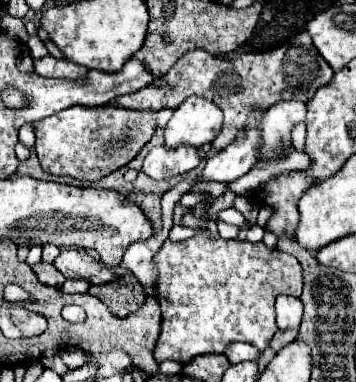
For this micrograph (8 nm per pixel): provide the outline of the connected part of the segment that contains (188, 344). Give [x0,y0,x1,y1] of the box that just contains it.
[154,229,302,363]

